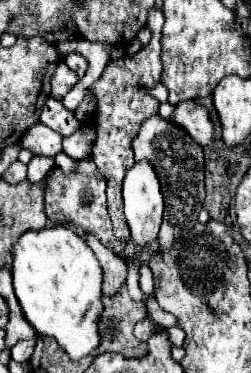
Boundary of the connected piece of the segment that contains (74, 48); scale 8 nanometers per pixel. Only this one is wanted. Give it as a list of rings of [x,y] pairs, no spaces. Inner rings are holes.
[[[79,38],[79,40],[65,40],[63,44],[57,44],[55,48],[61,58],[65,58],[71,52],[79,52],[81,56],[87,58],[89,68],[87,68],[85,76],[79,80],[79,84],[83,88],[91,88],[95,84],[95,80],[99,80],[99,76],[103,74],[103,68],[109,62],[109,46],[99,44],[99,42],[89,42],[89,40]]]

